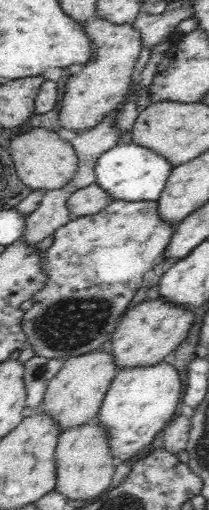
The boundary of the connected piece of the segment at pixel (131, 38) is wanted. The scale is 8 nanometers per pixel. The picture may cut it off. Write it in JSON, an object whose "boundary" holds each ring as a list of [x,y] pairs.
{"boundary":[[[97,16],[87,21],[87,35],[94,42],[94,59],[82,66],[77,76],[68,78],[65,96],[61,100],[60,123],[65,130],[85,130],[95,126],[103,115],[117,108],[132,82],[133,69],[144,48],[141,33],[131,22],[114,24]]]}

